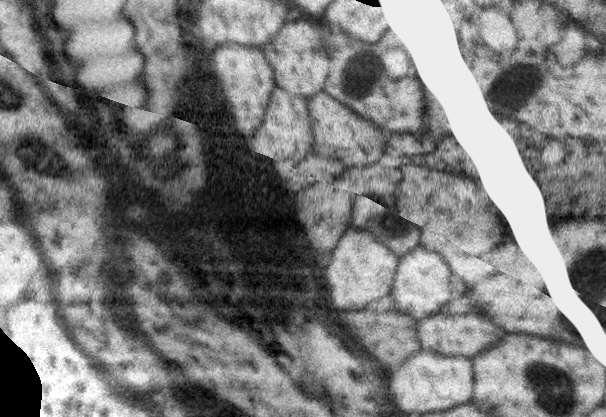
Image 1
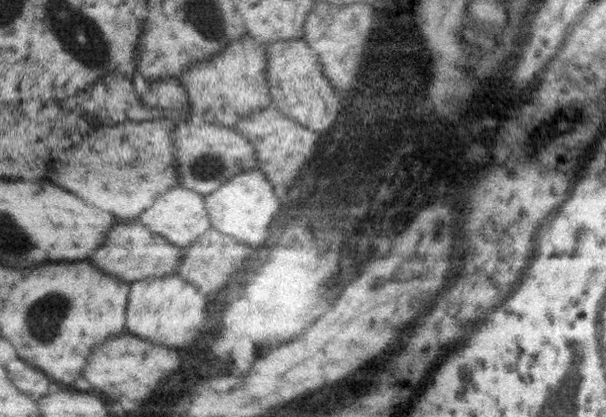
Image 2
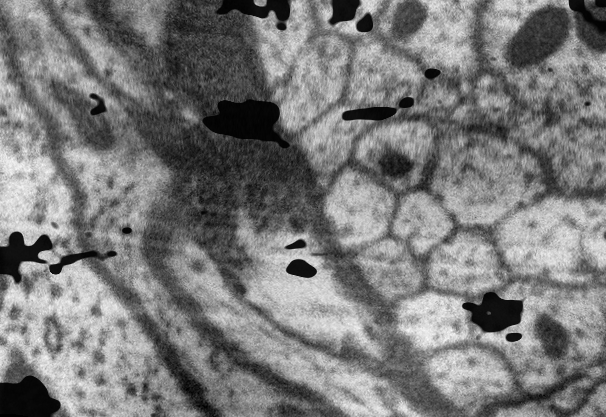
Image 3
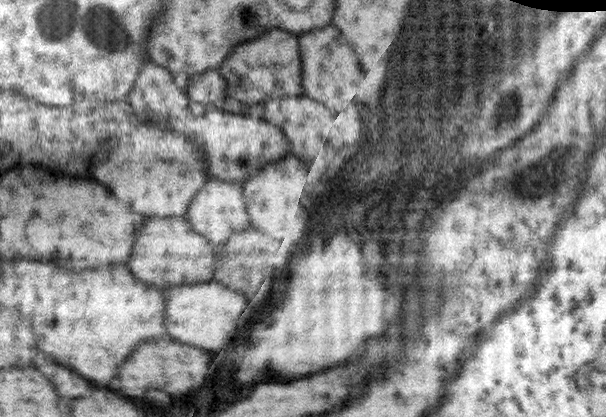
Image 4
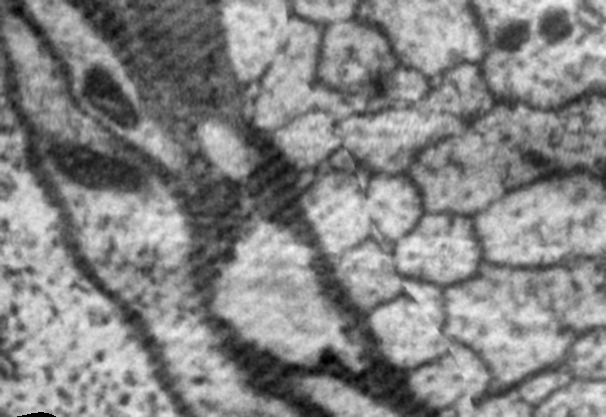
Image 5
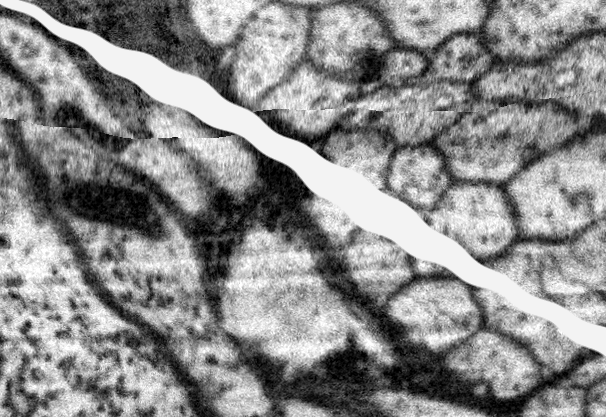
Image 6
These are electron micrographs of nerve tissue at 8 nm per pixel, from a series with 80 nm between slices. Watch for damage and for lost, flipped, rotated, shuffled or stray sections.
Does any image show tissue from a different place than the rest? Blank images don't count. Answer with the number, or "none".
none

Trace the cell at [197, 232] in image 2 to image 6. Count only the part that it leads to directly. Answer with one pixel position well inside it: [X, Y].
[417, 174]

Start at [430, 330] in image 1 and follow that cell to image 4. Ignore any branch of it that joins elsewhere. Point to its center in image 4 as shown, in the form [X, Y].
[168, 253]

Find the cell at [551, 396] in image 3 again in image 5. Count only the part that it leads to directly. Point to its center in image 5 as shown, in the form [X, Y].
[531, 391]

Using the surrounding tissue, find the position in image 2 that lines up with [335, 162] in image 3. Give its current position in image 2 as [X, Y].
[267, 162]

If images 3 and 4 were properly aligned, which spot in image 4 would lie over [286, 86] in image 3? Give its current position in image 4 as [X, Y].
[356, 109]

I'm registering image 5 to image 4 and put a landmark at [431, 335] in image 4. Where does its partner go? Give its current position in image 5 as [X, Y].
[164, 317]

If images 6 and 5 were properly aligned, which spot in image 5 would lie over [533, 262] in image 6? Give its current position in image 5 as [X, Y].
[503, 283]

